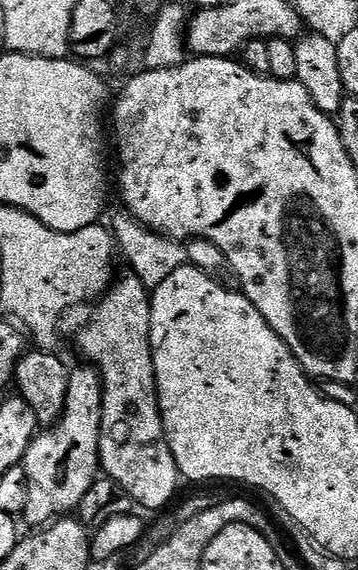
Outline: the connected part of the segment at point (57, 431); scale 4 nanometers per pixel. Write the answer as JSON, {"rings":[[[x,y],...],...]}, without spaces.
{"rings":[[[82,366],[71,371],[67,404],[58,423],[36,434],[21,464],[29,481],[29,501],[22,518],[39,523],[35,525],[50,525],[60,517],[70,516],[101,471],[99,428],[103,422],[103,381],[94,367]]]}

